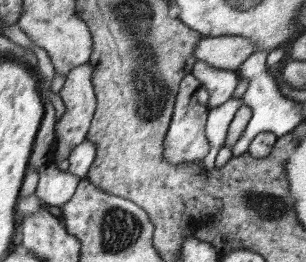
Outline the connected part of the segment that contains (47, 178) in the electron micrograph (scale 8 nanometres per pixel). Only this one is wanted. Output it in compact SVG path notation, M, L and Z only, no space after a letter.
M45 163L39 169L36 196L48 205L63 206L76 192L81 177L68 171L60 171L52 163Z

